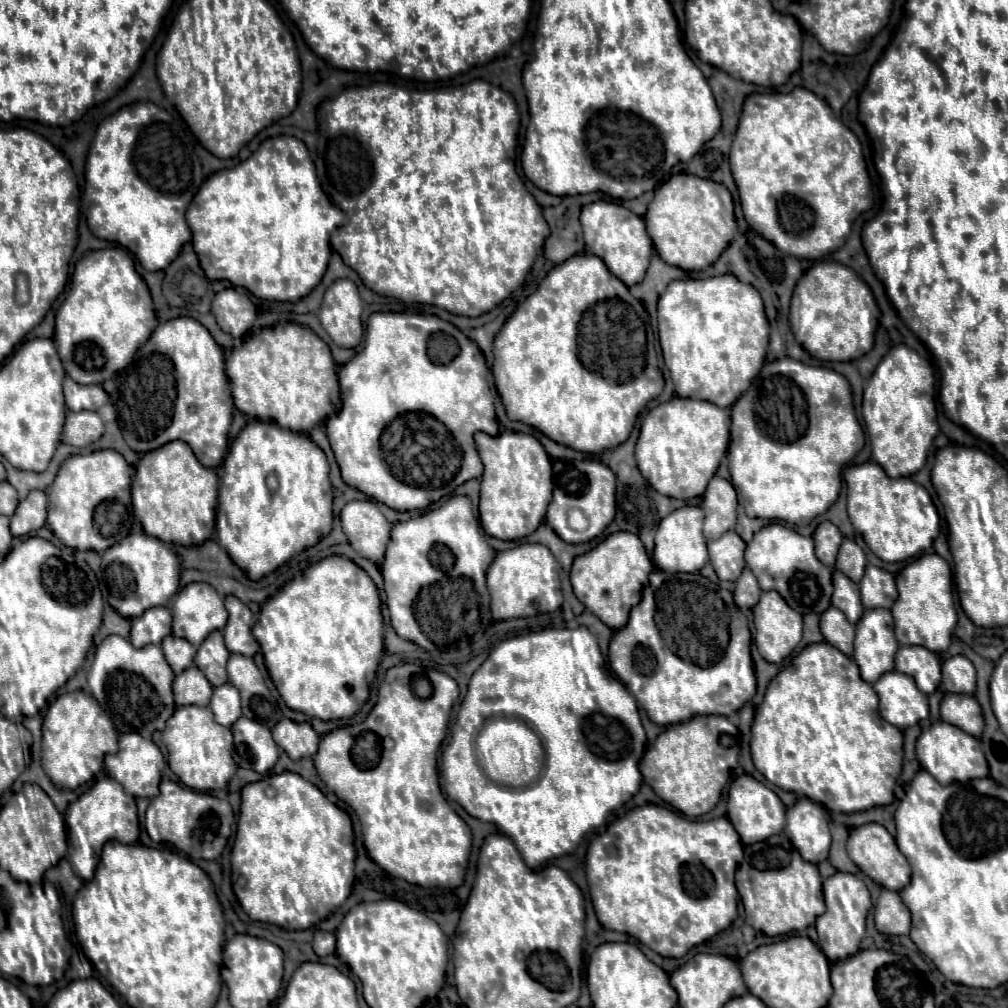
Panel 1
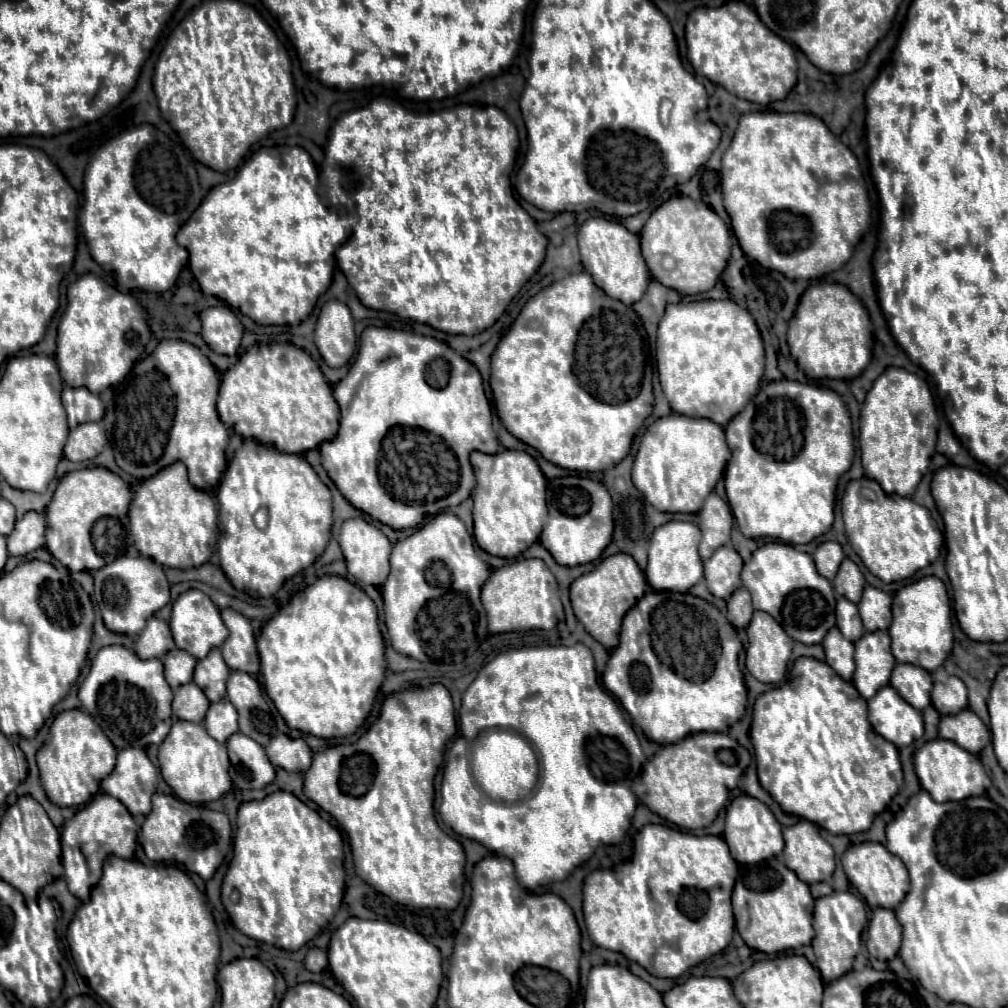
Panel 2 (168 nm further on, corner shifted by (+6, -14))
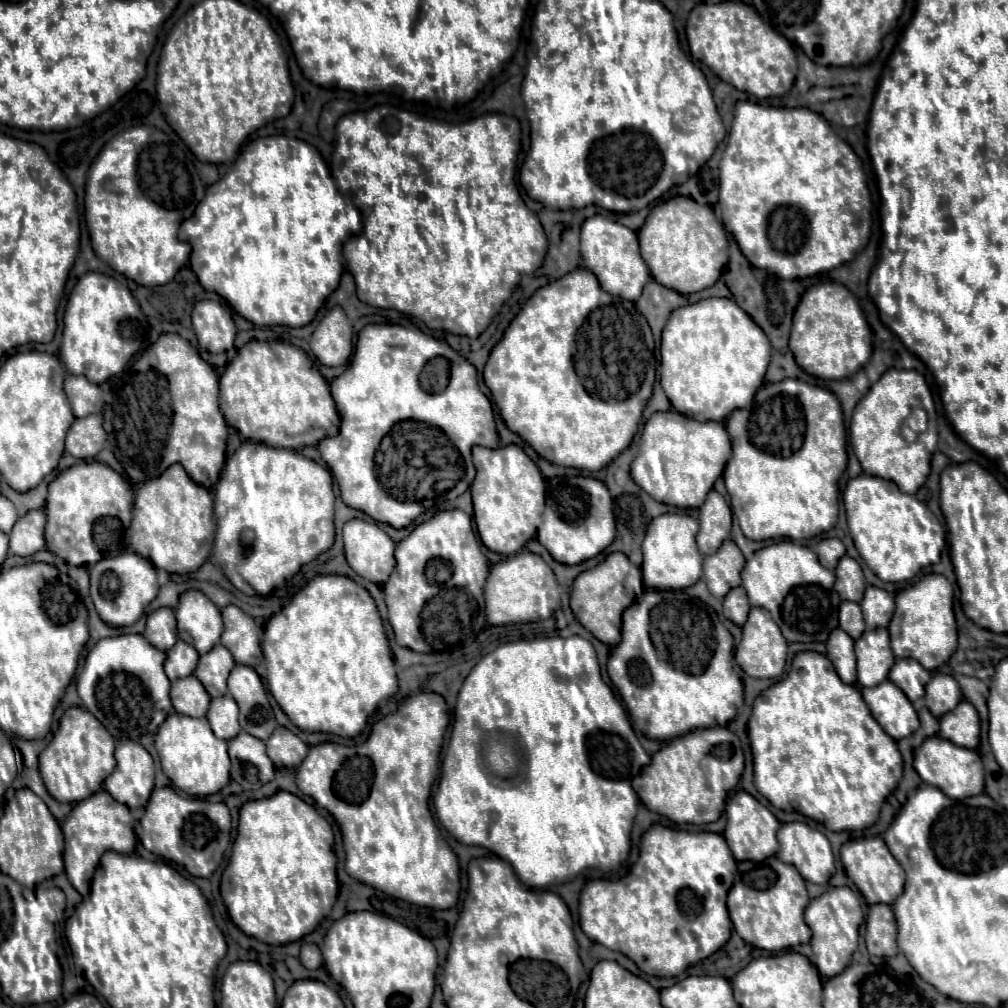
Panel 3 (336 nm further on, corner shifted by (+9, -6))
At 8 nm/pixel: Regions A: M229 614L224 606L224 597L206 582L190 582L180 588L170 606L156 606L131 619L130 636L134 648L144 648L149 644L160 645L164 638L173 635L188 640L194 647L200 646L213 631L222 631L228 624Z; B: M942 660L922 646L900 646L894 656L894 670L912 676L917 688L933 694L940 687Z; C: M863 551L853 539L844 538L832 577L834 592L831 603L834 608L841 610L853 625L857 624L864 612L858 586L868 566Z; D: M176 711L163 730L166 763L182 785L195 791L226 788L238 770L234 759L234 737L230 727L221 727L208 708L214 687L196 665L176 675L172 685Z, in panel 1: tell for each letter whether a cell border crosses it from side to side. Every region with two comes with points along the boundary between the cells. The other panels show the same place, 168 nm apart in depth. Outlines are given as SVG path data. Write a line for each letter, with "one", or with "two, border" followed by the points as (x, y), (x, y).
A: two, border (170, 606), (171, 620), (172, 634)
B: one
C: two, border (834, 570), (841, 571), (857, 583)
D: two, border (176, 707), (186, 704), (207, 707)

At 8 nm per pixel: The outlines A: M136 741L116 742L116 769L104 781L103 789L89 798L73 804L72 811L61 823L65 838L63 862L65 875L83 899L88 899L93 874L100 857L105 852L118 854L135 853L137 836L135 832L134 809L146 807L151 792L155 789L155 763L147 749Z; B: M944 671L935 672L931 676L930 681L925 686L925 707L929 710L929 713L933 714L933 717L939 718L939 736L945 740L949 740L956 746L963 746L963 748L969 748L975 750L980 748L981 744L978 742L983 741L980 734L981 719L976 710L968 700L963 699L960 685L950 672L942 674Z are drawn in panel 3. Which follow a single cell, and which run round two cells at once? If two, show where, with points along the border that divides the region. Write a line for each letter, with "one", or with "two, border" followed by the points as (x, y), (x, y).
A: two, border (103, 789), (118, 801), (132, 811)
B: two, border (962, 698), (953, 709), (939, 718)

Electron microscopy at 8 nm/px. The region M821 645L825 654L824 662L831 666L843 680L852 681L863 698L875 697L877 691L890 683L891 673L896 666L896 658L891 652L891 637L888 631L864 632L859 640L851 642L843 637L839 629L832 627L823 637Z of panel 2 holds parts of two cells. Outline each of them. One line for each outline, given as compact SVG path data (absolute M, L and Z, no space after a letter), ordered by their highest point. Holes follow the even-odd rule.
M832 627L821 641L827 665L831 666L843 680L852 681L855 671L854 642L843 637L841 631Z
M888 631L864 632L854 642L854 664L852 683L855 689L865 699L875 697L877 691L890 683L896 666Z

